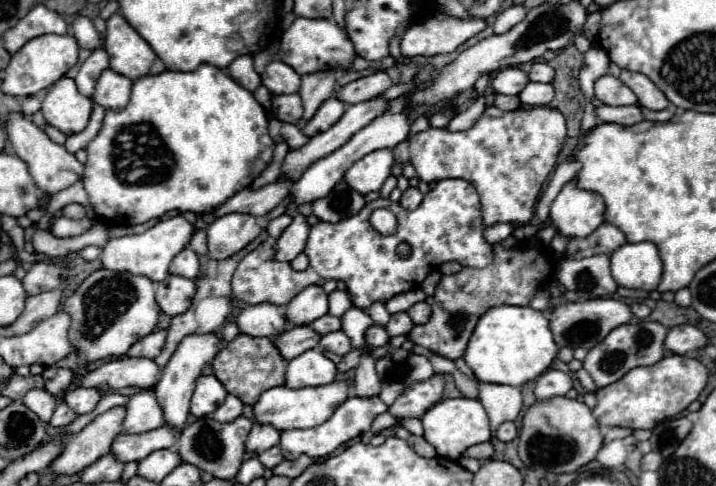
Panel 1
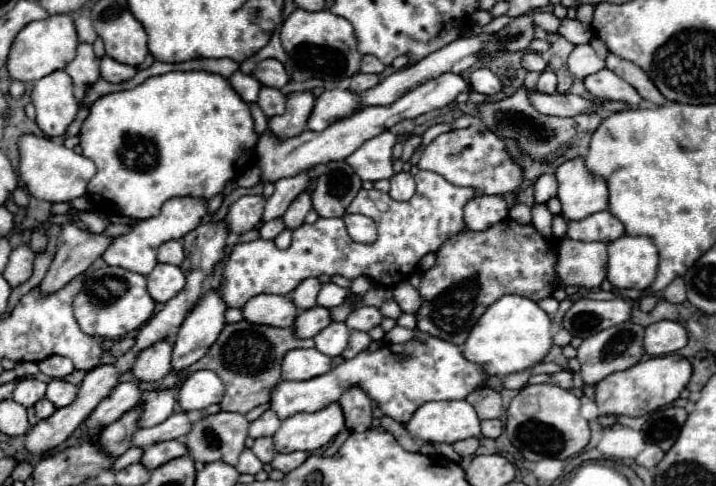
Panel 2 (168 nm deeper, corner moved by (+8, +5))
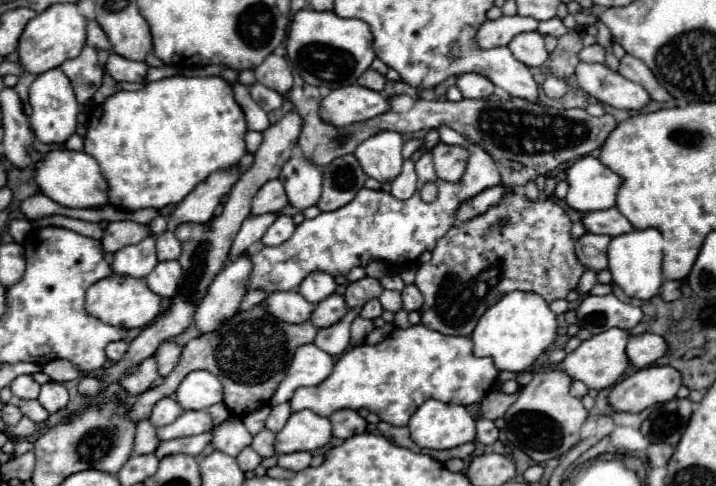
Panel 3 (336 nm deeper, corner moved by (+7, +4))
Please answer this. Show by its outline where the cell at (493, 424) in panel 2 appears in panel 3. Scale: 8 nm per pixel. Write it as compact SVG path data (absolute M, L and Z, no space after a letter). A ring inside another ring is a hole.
M476 420L476 440L482 444L494 444L498 440L498 428L492 420Z

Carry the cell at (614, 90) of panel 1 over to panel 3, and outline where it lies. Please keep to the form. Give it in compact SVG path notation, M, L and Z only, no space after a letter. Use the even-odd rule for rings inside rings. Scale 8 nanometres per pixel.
M580 62L574 74L582 90L612 108L642 110L650 102L650 96L640 84L622 78L618 72L608 70L604 64Z

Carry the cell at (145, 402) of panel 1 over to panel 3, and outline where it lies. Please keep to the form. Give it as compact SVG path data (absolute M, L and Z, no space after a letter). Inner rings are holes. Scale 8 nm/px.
M166 396L166 398L162 398L162 400L156 402L156 406L154 406L152 414L150 414L150 422L152 422L156 428L168 426L168 424L174 422L178 416L182 416L182 412L184 412L184 410L178 406L178 402L176 402L174 398Z

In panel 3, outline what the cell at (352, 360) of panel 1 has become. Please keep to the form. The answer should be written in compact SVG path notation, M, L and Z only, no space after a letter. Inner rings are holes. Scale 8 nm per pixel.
M356 316L356 318L354 318L354 322L352 322L352 326L350 326L350 332L352 332L352 346L356 346L356 344L364 342L364 338L366 338L372 330L374 330L372 320Z

